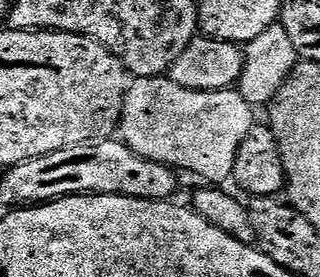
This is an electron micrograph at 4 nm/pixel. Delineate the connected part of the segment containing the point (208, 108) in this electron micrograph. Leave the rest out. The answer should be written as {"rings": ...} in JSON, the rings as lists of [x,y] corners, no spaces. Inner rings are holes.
{"rings":[[[171,77],[137,78],[129,85],[124,95],[122,115],[122,141],[138,156],[161,162],[177,171],[189,170],[192,174],[204,178],[208,184],[224,184],[234,172],[238,150],[251,133],[254,119],[253,106],[240,95],[239,89],[230,90],[191,90],[182,88]]]}

